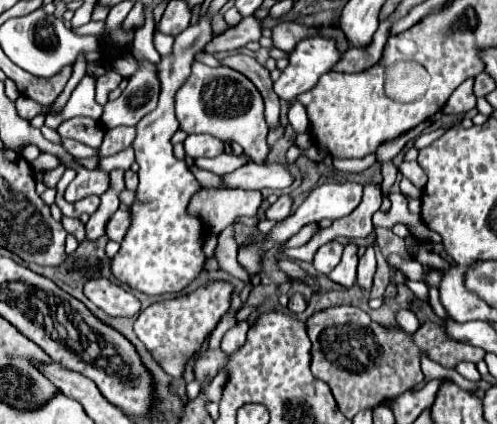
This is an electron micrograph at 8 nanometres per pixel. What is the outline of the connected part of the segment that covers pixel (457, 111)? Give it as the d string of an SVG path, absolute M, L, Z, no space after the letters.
M467 78L455 92L453 96L447 100L445 108L443 108L443 114L455 114L455 116L461 116L469 110L475 108L475 94L473 94L473 82L475 78Z

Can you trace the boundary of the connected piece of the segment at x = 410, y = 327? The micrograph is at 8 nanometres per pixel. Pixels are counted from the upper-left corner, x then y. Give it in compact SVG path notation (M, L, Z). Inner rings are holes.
M405 308L405 310L399 310L397 312L397 324L407 332L407 334L413 334L417 328L419 328L419 320L415 316L415 312L411 308Z

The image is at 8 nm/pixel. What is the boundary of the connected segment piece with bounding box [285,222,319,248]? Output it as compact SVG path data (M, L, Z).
M311 222L311 224L305 224L299 232L297 232L297 236L293 236L293 238L289 238L287 240L287 248L297 248L297 246L303 246L303 244L307 244L311 238L313 238L313 234L317 234L319 232L319 224L317 222Z

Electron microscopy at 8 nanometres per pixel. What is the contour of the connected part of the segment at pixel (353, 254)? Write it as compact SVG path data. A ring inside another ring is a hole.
M347 244L341 256L341 262L337 264L337 268L329 274L329 278L337 284L343 286L353 286L355 284L355 272L357 272L357 244Z

